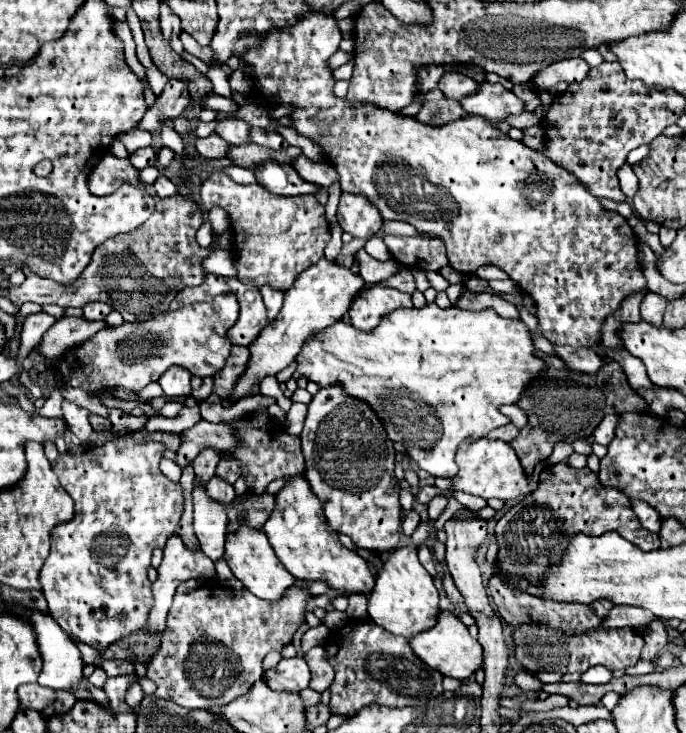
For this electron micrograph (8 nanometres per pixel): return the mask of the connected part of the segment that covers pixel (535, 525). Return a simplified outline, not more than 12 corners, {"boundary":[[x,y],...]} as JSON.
{"boundary":[[568,463],[496,523],[498,565],[534,583],[576,533],[620,533],[644,551],[620,489]]}

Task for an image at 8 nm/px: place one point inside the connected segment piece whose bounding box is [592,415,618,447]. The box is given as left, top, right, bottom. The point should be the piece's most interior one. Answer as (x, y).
(604, 432)

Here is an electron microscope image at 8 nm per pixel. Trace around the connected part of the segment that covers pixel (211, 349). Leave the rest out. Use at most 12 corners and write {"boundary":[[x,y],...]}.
{"boundary":[[224,277],[168,313],[104,327],[56,361],[92,395],[140,391],[172,365],[224,367],[236,295]]}

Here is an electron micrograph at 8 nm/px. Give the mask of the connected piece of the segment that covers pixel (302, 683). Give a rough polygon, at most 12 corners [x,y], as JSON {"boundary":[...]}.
{"boundary":[[302,657],[282,659],[264,673],[274,691],[300,693],[310,683]]}

